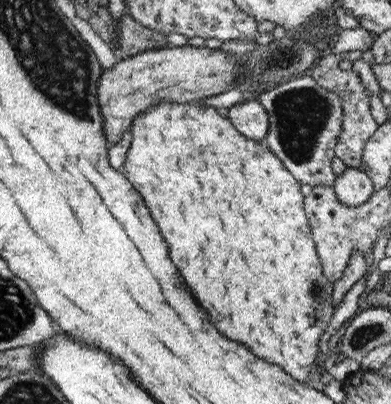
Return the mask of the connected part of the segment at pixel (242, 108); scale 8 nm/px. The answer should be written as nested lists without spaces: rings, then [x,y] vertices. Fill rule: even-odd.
[[[254,97],[230,107],[227,118],[239,133],[253,141],[260,142],[270,130],[269,115]]]

